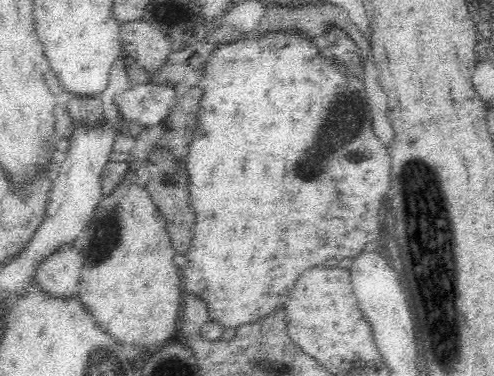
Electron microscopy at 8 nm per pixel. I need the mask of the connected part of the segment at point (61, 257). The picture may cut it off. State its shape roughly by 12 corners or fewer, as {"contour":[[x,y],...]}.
{"contour":[[70,244],[37,265],[34,283],[76,297],[82,254]]}

